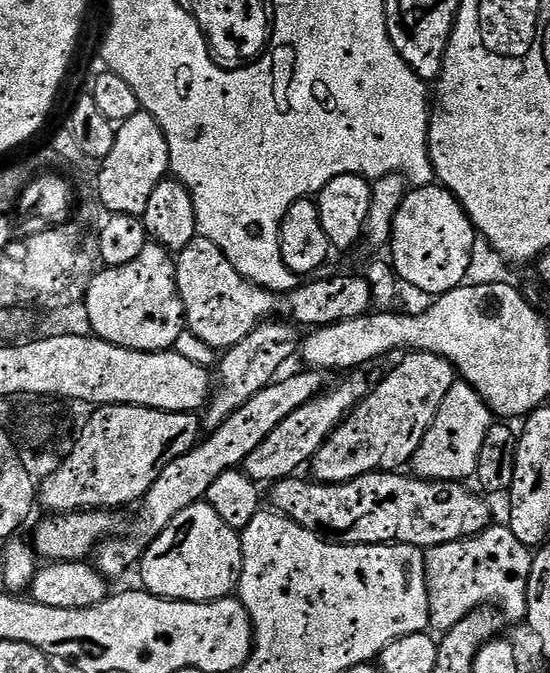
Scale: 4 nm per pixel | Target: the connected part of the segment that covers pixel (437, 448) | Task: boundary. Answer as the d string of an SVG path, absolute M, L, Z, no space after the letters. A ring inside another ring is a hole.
M458 382L446 394L420 449L412 455L410 468L421 480L464 482L475 477L482 444L494 423L494 413L484 399L466 383Z

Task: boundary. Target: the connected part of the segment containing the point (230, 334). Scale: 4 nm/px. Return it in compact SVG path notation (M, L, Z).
M197 235L196 239L190 242L190 246L186 246L179 252L174 263L176 288L180 291L180 301L184 303L187 331L191 335L197 336L202 343L207 344L213 350L235 348L261 324L269 318L275 317L272 315L280 308L281 297L277 293L261 291L251 280L238 274L238 270L234 270L234 266L226 258L226 254L222 254L222 250L218 250L218 246L214 246L214 242L210 242L205 236Z

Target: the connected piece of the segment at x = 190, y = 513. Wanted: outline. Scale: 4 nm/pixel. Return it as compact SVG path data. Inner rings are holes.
M207 502L192 504L182 510L162 530L155 539L143 549L138 561L140 580L145 589L162 600L185 600L188 604L211 604L214 600L231 597L240 583L240 567L242 566L241 533L237 529L226 526L222 518Z

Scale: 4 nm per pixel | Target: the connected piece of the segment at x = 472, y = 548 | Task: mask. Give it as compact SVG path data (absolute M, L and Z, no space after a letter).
M508 526L491 527L488 531L467 540L455 540L424 553L424 576L427 578L429 627L446 634L459 624L471 611L487 602L500 600L503 617L523 623L528 615L528 581L532 577L533 553L515 537Z

